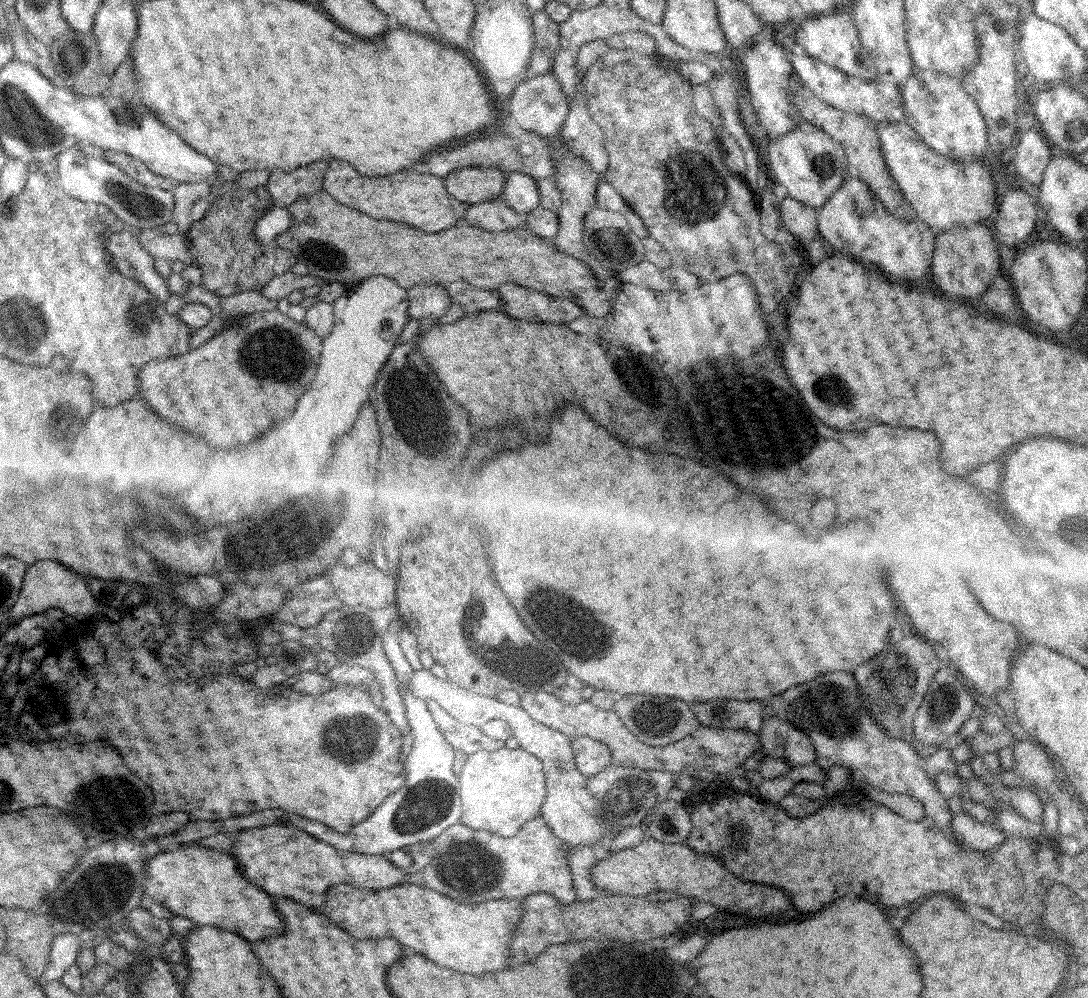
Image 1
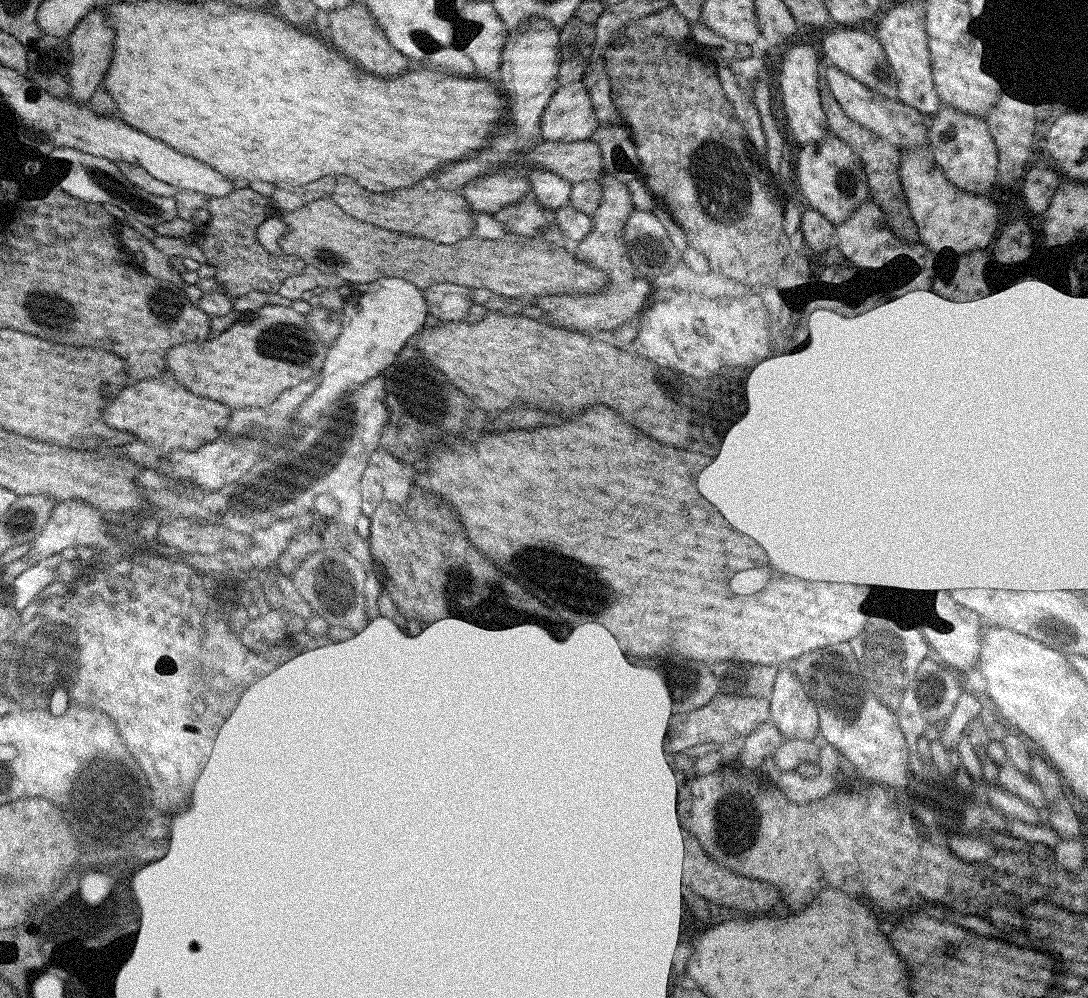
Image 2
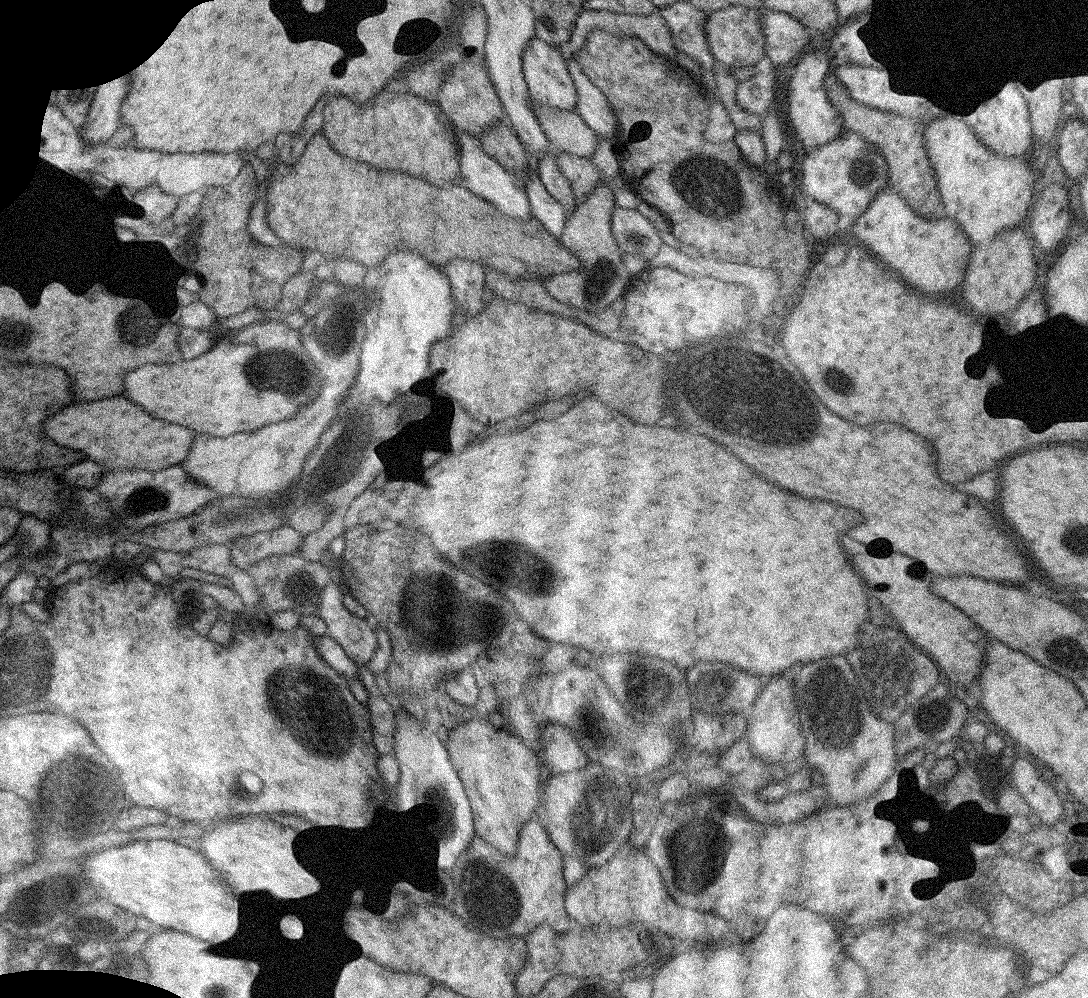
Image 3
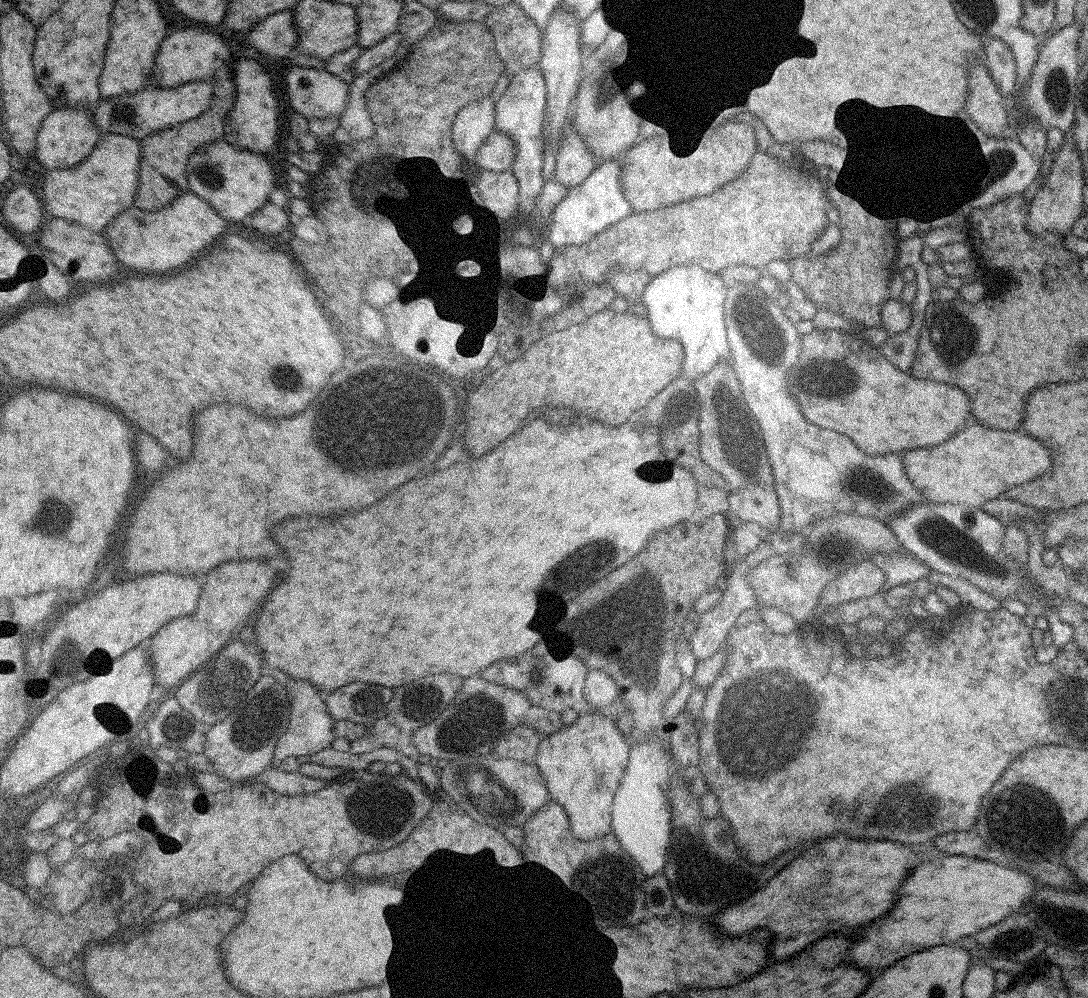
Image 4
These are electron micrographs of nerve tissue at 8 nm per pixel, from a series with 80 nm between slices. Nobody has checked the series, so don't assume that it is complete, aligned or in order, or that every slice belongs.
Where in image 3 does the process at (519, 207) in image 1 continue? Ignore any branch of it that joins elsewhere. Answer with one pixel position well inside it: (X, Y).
(507, 4)

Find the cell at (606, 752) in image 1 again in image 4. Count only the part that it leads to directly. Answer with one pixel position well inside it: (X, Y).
(520, 743)

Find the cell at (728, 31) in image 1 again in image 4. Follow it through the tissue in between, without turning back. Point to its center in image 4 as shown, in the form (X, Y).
(275, 36)

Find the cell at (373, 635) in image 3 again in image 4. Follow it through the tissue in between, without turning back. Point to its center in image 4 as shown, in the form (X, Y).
(711, 633)

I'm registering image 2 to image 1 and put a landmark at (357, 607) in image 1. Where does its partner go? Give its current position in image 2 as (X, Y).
(337, 555)

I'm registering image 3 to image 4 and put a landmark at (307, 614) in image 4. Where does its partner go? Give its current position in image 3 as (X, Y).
(799, 580)

